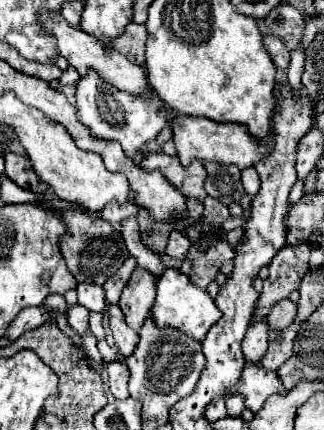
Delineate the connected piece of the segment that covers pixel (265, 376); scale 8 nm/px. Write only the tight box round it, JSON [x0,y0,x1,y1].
[225,362,287,412]

